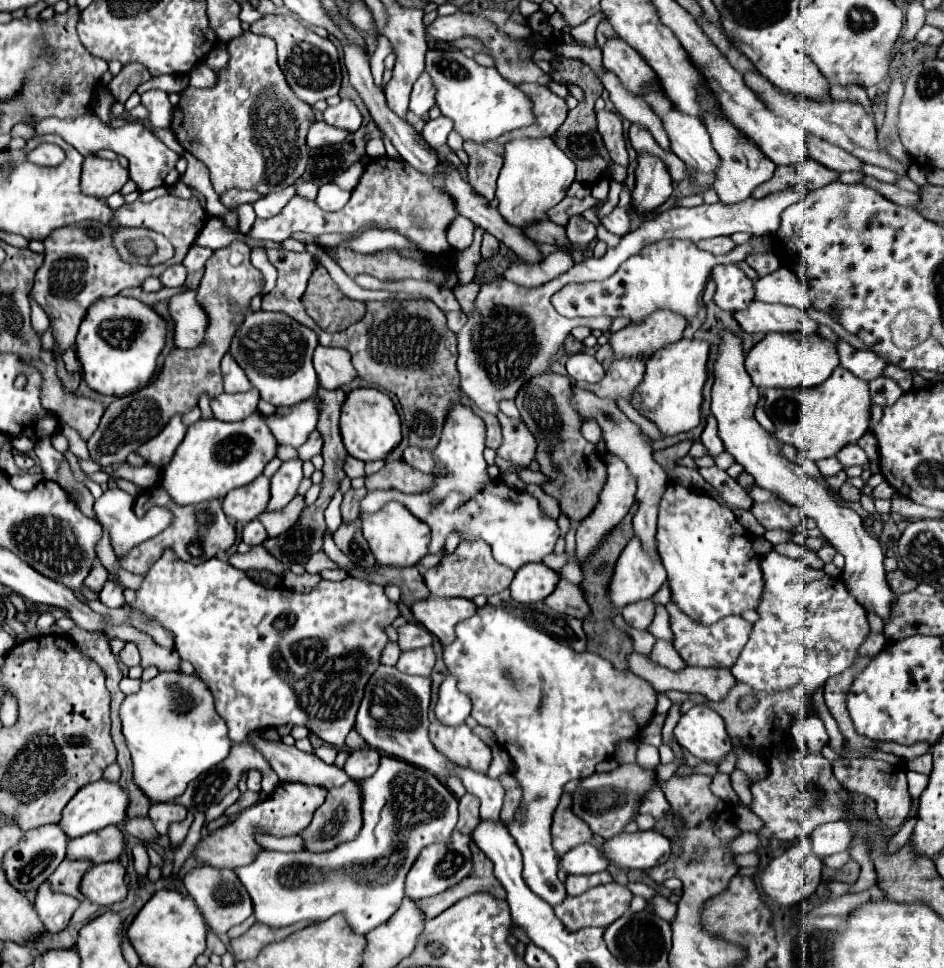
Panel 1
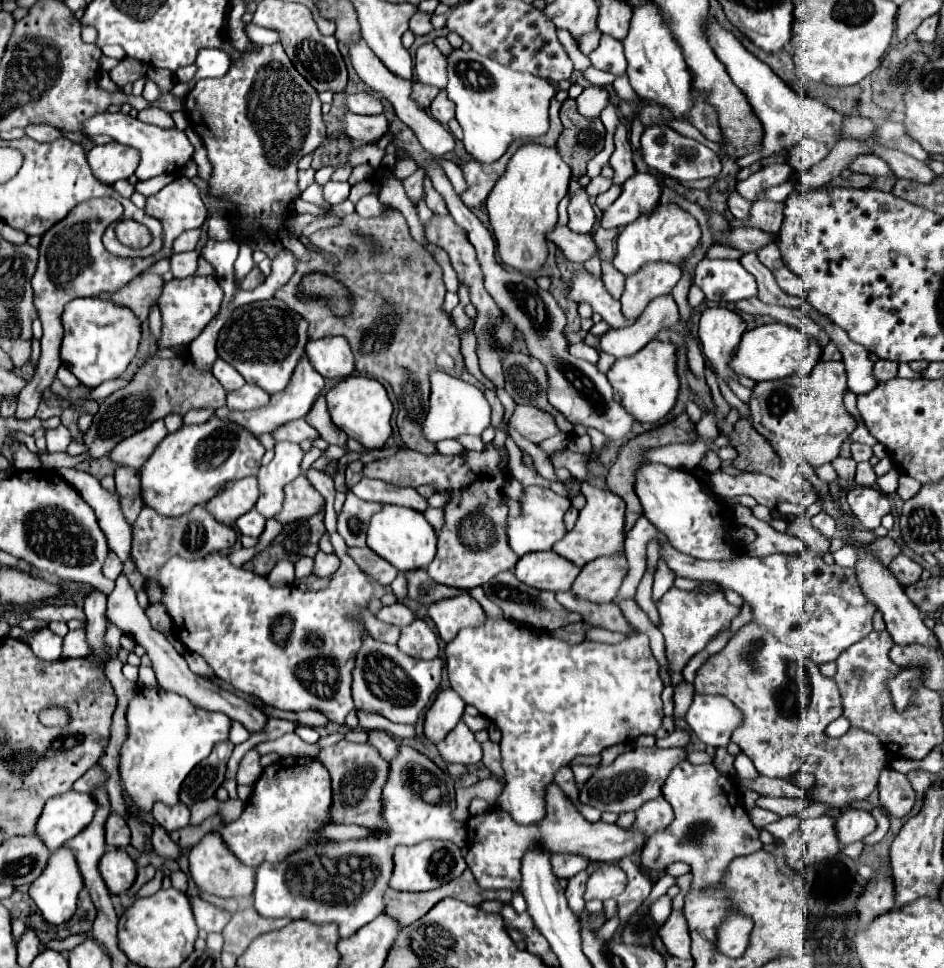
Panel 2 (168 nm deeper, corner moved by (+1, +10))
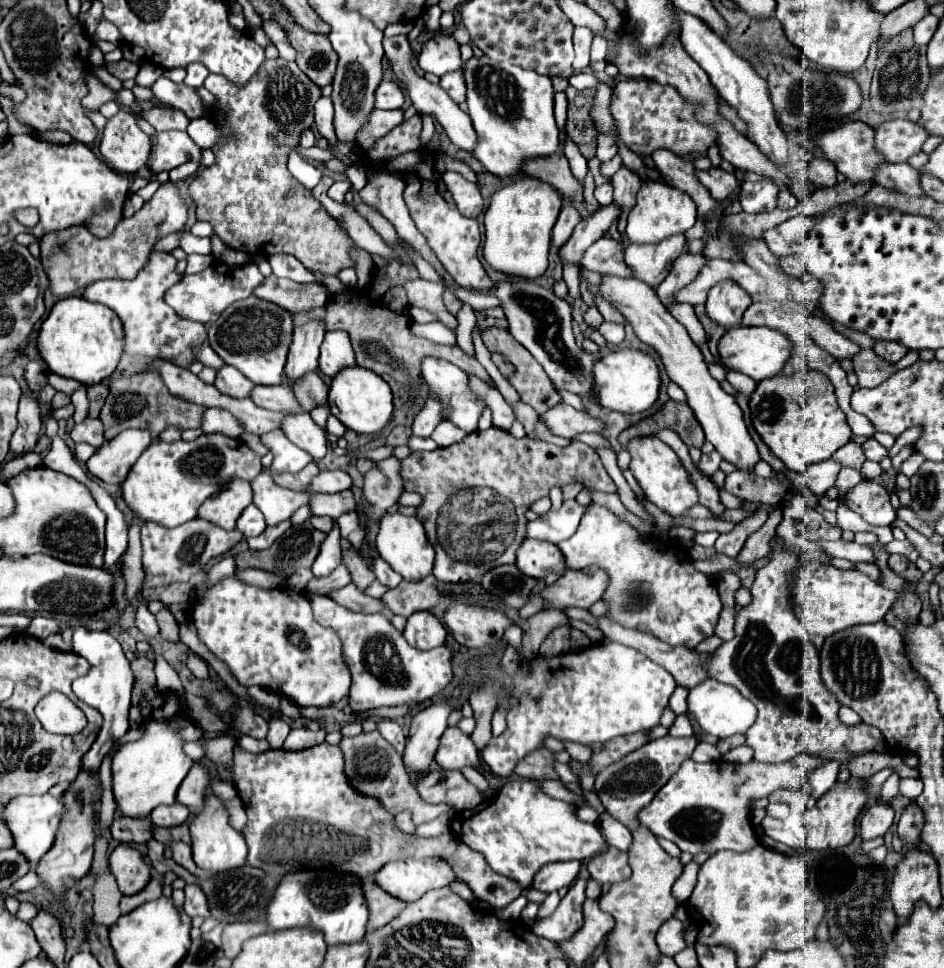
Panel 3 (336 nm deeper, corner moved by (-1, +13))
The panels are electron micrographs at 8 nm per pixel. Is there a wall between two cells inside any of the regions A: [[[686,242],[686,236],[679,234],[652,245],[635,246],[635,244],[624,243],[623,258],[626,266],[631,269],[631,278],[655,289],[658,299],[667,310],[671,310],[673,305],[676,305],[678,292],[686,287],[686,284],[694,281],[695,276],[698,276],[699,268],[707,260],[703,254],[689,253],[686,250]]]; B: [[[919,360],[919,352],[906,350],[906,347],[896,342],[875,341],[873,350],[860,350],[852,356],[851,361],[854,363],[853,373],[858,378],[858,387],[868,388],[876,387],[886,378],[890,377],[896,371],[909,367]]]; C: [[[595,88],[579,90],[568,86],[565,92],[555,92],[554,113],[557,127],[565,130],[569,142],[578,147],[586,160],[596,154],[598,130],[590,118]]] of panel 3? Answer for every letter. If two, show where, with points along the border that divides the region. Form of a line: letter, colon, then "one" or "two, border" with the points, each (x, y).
A: two, border (686, 251), (672, 263), (669, 272), (655, 287), (655, 290)
B: two, border (874, 350), (879, 357), (887, 362), (900, 360), (908, 353)
C: two, border (565, 92), (566, 111), (565, 129)

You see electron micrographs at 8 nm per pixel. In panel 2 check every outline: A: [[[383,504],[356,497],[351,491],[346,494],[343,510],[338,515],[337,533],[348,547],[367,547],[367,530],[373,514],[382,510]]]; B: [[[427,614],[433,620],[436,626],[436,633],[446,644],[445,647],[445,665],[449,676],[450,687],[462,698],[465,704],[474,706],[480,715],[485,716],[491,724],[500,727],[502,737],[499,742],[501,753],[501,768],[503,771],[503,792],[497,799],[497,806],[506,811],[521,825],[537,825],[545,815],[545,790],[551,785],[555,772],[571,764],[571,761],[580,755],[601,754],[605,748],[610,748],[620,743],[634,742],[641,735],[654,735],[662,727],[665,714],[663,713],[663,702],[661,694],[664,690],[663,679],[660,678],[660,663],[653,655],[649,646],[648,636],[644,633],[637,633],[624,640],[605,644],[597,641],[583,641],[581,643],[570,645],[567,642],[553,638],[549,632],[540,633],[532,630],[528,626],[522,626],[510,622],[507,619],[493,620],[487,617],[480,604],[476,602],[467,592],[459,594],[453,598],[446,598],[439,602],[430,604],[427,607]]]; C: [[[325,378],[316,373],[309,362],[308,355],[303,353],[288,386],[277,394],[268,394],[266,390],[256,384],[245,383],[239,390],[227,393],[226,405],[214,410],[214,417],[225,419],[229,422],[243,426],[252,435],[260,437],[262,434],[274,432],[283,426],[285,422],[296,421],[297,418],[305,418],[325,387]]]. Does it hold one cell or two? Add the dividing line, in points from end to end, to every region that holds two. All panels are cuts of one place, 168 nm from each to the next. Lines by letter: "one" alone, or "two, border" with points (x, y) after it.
A: one
B: two, border (487, 617), (478, 626), (464, 627), (446, 643)
C: two, border (271, 394), (266, 405), (261, 405), (255, 409), (231, 409), (227, 404)

